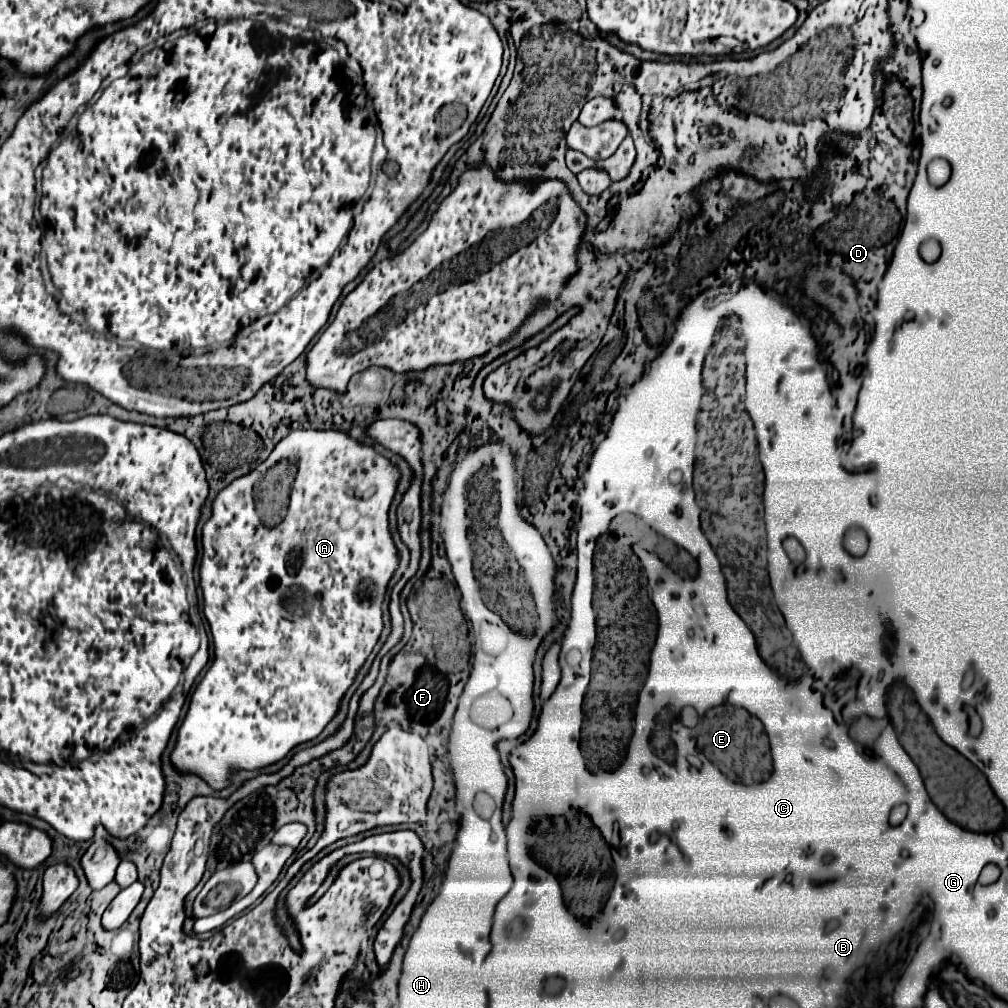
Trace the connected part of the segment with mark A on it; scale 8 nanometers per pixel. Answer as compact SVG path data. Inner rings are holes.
M293 430L289 436L285 436L283 440L279 440L279 442L275 444L275 448L273 448L273 452L269 454L267 460L263 460L263 462L261 462L255 470L251 470L249 474L245 474L245 476L233 480L231 484L227 484L227 486L215 496L215 500L213 500L213 504L211 504L211 518L203 524L203 530L201 530L203 556L201 556L201 566L199 566L199 578L201 578L199 584L201 584L201 590L203 590L203 614L205 614L205 618L207 618L207 622L209 622L209 628L211 628L211 634L213 634L215 660L213 660L211 668L207 670L207 674L203 676L203 680L201 680L201 682L197 684L197 688L193 690L191 702L189 702L189 710L187 710L187 716L185 716L185 720L181 722L179 730L177 730L177 742L175 742L175 748L173 748L173 752L171 752L171 764L173 764L173 768L175 768L177 772L181 772L181 774L195 774L195 776L199 776L201 780L205 780L213 790L223 790L223 788L227 788L227 786L231 784L231 778L233 778L235 772L239 772L239 770L261 770L261 768L265 768L265 766L271 766L271 764L283 760L295 746L315 740L315 738L323 732L323 728L333 720L333 716L339 712L339 702L341 702L341 698L345 696L345 692L349 690L349 686L355 682L357 672L361 670L361 666L365 664L365 660L369 658L369 654L373 652L373 648L375 648L375 644L377 644L377 640L379 640L379 636L381 636L381 630L383 630L383 602L385 602L385 590L387 590L387 584L389 584L389 580L393 578L395 570L399 568L399 550L397 550L397 546L395 546L395 542L393 542L393 536L391 536L391 532L389 532L389 506L391 506L391 502L393 502L395 488L397 488L399 480L401 480L401 470L397 468L397 464L393 464L393 462L391 462L389 458L385 458L383 454L375 452L373 446L357 442L357 440L351 438L347 432L339 432L339 430ZM289 452L299 452L297 476L295 476L297 460L295 460L293 456L287 458ZM255 508L257 508L257 512L261 514L261 518L263 518L263 522L265 522L267 526L279 524L283 518L285 518L285 520L283 520L279 526L275 526L275 528L267 528L267 526L259 520Z

